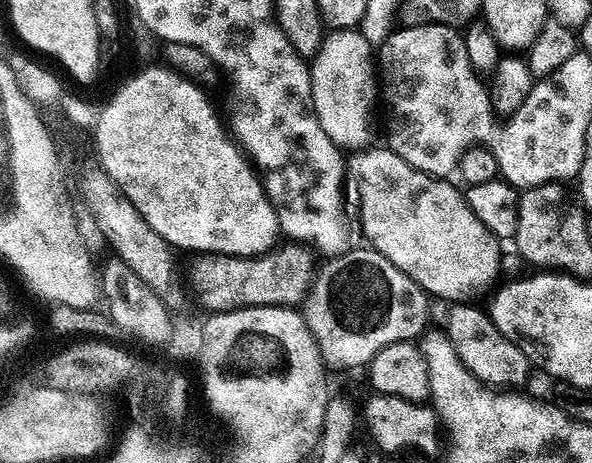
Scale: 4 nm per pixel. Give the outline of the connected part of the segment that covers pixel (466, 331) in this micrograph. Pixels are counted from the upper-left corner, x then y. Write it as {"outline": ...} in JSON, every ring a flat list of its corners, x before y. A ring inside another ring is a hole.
{"outline":[[457,302,450,308,445,326,446,336,455,346,460,360,476,377,496,388,521,384,526,380,531,369,529,358,517,344,499,331,482,307,479,309,469,305,469,302]]}

